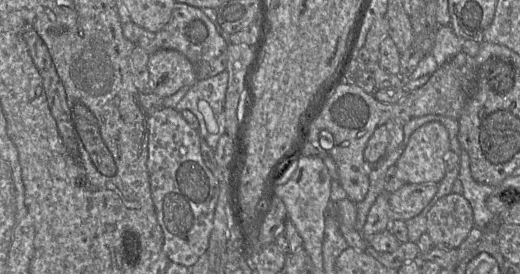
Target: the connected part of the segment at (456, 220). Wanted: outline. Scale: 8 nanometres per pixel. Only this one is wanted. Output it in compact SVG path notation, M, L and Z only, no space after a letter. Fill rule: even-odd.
M462 194L439 198L427 213L426 233L435 247L458 249L474 228L473 210Z

